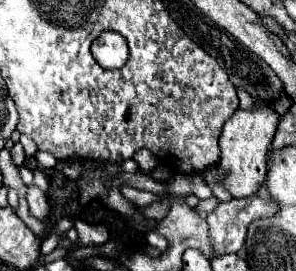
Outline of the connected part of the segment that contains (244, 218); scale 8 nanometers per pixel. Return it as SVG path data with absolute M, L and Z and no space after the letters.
M264 195L220 203L206 217L210 227L210 241L214 245L216 255L236 253L244 245L248 225L256 219L270 217L274 213L276 213L276 203Z

